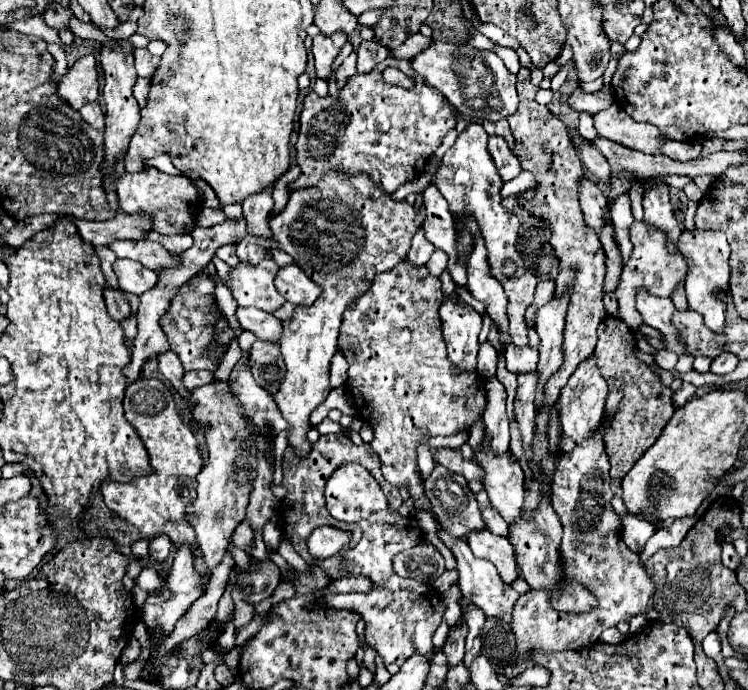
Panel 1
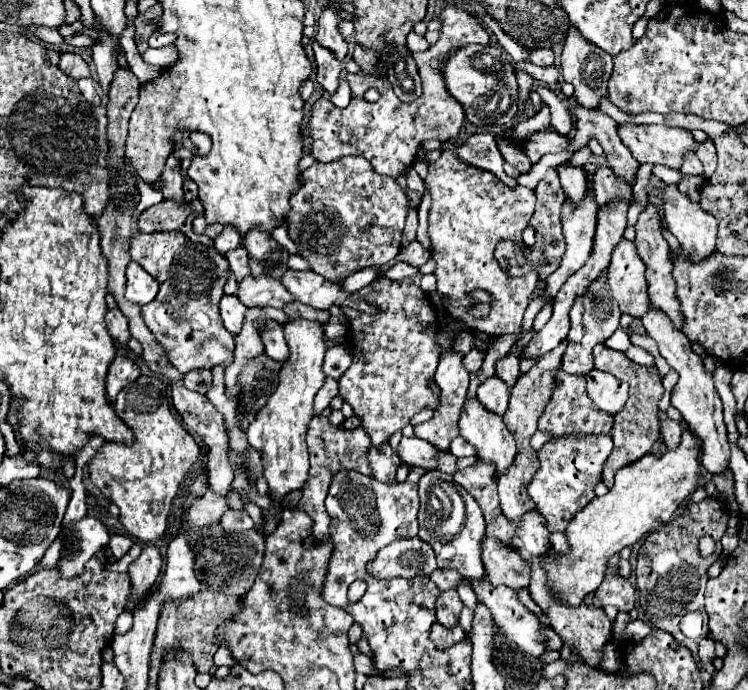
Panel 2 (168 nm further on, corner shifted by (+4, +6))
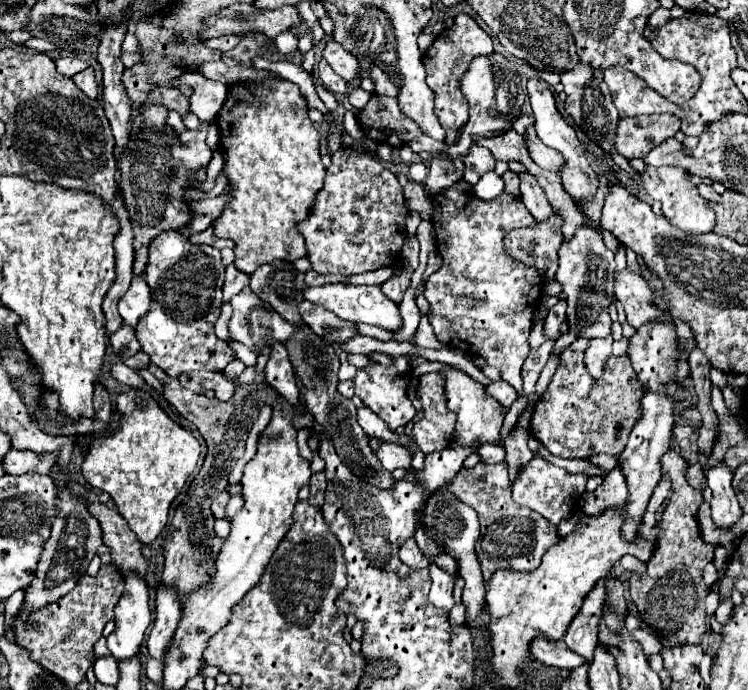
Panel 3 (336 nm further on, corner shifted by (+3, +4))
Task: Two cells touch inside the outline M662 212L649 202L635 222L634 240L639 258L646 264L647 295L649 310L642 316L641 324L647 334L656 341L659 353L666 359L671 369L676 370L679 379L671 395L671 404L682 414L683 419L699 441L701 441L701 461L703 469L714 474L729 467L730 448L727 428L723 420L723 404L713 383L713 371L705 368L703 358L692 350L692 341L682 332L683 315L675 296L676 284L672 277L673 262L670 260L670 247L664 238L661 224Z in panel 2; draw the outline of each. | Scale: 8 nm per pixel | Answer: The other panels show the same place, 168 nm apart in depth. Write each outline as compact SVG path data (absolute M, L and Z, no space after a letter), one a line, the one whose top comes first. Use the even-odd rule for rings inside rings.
M649 202L646 209L639 214L638 221L635 222L636 237L634 240L639 258L646 264L647 295L649 297L649 307L659 309L670 317L675 329L681 329L683 315L681 306L675 296L676 284L672 277L673 262L670 260L670 247L664 238L661 224L662 212L654 203Z
M649 308L642 316L641 324L647 334L656 341L659 353L666 359L671 369L676 370L679 379L671 395L671 404L682 414L683 419L699 441L701 441L701 461L703 469L714 474L729 467L730 448L727 428L723 420L723 404L713 383L713 371L705 368L703 358L692 350L692 341L682 329L675 329L670 317L659 309Z

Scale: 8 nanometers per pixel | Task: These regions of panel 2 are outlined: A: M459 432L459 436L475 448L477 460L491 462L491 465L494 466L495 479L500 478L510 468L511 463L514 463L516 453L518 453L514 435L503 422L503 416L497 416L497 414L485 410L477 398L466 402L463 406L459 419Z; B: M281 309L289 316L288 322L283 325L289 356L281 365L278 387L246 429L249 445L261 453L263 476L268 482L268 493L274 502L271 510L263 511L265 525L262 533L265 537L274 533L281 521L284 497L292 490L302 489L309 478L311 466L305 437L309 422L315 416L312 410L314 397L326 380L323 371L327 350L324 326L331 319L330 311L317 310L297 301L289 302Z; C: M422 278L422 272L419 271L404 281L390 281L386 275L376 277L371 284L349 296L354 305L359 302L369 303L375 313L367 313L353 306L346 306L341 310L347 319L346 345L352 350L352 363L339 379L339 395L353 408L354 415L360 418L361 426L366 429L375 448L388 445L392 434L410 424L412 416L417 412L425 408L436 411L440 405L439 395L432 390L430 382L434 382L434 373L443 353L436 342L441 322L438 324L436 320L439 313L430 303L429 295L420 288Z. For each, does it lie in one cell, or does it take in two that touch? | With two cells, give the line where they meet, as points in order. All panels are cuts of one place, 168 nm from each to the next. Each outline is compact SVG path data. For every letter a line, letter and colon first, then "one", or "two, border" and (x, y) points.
A: one
B: two, border (289, 319), (303, 317), (320, 320), (324, 324)
C: one

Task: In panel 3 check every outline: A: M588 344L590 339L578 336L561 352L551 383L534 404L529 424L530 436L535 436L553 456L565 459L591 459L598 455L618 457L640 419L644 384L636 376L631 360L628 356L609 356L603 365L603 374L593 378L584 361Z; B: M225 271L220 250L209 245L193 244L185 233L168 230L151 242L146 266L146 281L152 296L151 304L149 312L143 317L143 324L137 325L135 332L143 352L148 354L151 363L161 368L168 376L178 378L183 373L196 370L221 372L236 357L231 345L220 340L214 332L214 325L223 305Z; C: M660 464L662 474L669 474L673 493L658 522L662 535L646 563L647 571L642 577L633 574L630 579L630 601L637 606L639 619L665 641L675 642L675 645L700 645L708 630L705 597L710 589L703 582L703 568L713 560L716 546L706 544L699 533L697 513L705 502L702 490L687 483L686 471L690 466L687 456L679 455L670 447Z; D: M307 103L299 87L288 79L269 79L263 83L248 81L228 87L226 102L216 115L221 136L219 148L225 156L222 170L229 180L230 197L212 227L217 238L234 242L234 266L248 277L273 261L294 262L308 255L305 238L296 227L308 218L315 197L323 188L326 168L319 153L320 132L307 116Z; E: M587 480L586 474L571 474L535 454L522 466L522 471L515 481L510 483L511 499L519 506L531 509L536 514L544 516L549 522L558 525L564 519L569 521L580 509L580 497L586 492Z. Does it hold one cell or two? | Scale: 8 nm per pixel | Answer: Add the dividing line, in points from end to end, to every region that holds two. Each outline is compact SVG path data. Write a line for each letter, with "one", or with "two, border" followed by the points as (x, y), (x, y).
A: one
B: one
C: one
D: one
E: one

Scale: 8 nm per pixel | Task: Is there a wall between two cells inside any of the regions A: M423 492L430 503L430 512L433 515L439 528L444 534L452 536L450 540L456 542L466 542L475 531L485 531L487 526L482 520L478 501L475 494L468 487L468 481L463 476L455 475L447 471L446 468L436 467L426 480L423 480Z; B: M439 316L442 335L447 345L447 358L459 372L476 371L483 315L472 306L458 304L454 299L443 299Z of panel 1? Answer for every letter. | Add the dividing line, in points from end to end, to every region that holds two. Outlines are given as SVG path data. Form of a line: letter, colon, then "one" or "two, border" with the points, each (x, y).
A: one
B: one

